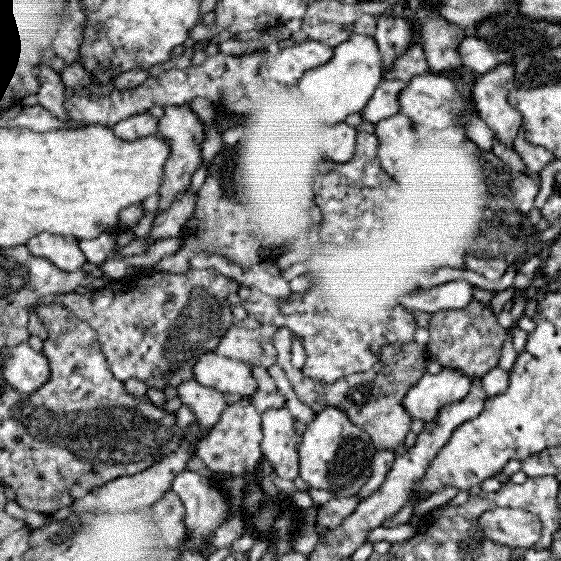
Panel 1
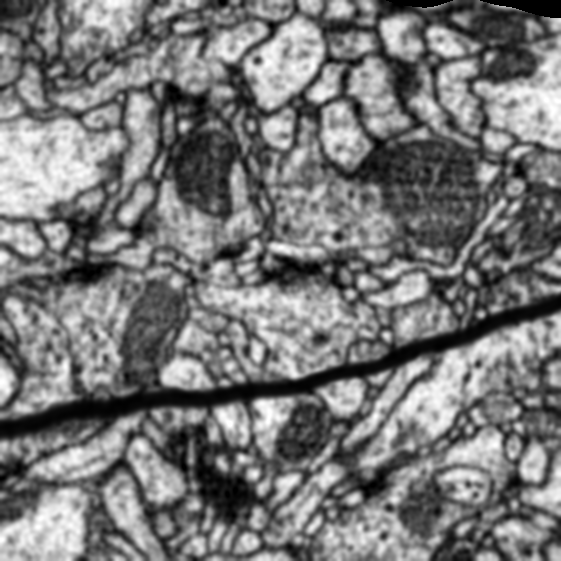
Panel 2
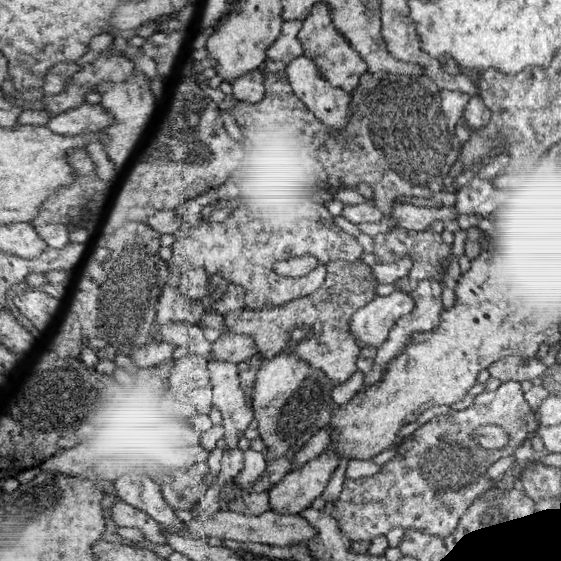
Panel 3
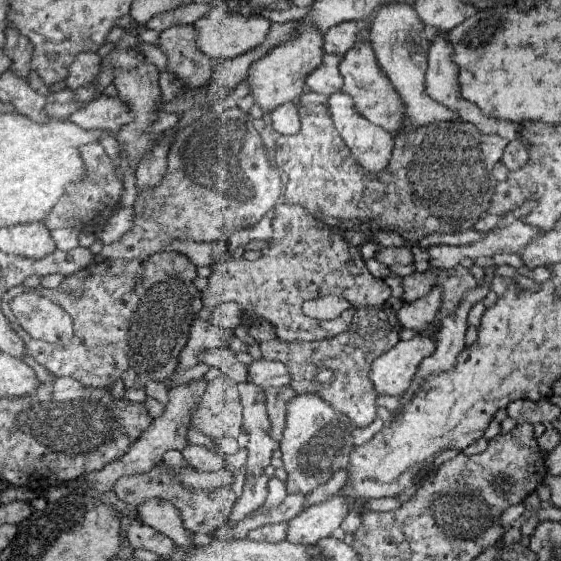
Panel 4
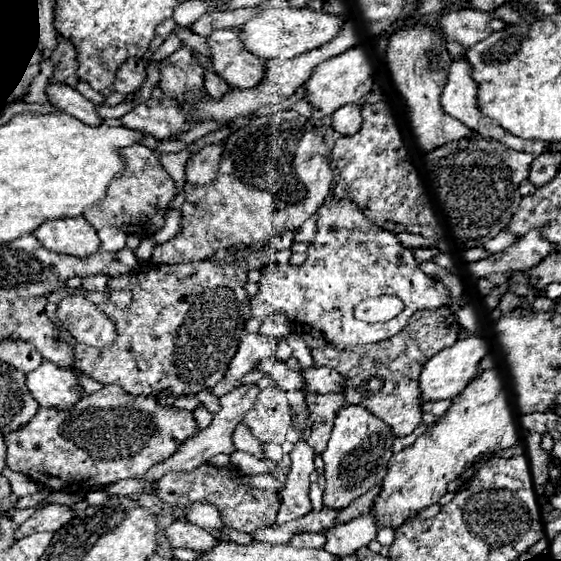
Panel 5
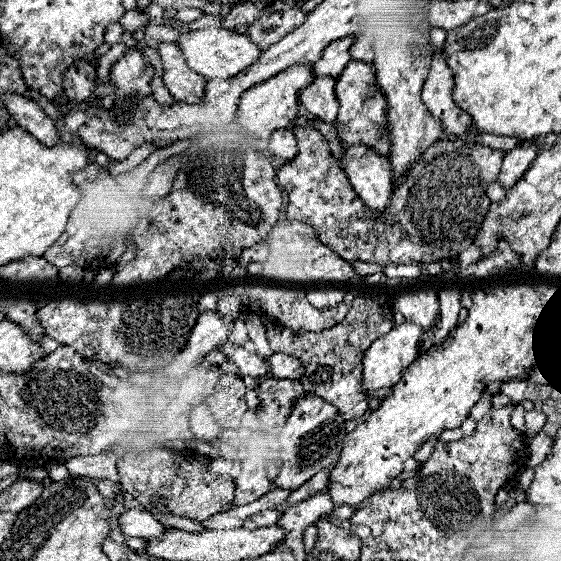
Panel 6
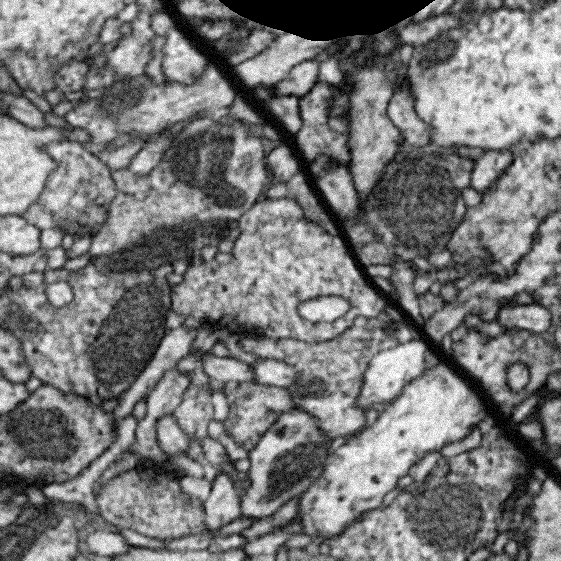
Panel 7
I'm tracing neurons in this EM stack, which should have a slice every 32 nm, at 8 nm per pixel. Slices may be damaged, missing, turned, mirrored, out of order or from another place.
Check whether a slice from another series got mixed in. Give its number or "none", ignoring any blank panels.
none

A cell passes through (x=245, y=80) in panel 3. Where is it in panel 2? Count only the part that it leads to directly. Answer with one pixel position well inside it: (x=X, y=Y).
(x=278, y=131)

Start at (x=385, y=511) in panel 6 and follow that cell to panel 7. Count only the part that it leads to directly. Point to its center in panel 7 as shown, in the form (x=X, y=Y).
(x=426, y=535)

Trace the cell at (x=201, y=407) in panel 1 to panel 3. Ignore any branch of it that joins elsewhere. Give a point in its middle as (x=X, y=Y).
(x=153, y=354)

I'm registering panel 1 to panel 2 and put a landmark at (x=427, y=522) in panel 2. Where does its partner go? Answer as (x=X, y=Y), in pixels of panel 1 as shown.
(x=477, y=560)

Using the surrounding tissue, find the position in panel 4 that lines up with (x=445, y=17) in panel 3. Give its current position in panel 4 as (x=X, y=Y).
(x=490, y=65)

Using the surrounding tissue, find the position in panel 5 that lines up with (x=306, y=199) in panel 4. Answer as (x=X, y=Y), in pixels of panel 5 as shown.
(x=354, y=198)

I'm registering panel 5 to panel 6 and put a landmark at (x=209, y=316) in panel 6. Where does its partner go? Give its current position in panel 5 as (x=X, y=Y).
(x=251, y=340)

